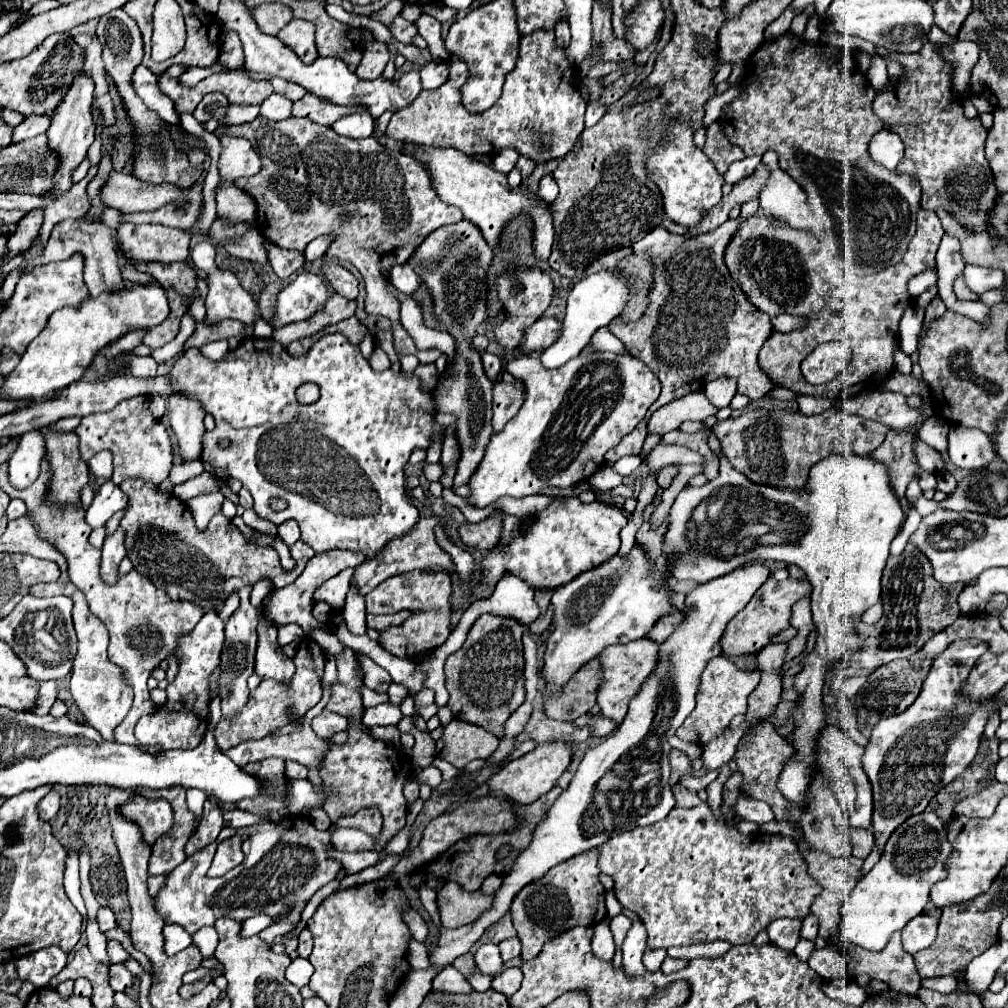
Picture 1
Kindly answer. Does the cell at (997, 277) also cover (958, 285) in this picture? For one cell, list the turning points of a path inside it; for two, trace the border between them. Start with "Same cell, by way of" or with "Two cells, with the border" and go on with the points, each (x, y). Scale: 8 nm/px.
Two cells, with the border (963, 273), (964, 280), (968, 288), (972, 292), (980, 295)

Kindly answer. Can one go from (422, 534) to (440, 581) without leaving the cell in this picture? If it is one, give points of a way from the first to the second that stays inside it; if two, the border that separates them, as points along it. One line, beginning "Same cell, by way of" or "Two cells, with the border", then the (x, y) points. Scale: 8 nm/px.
Two cells, with the border (365, 597), (366, 594), (371, 593), (384, 580), (404, 572), (429, 567), (440, 567), (451, 573)

